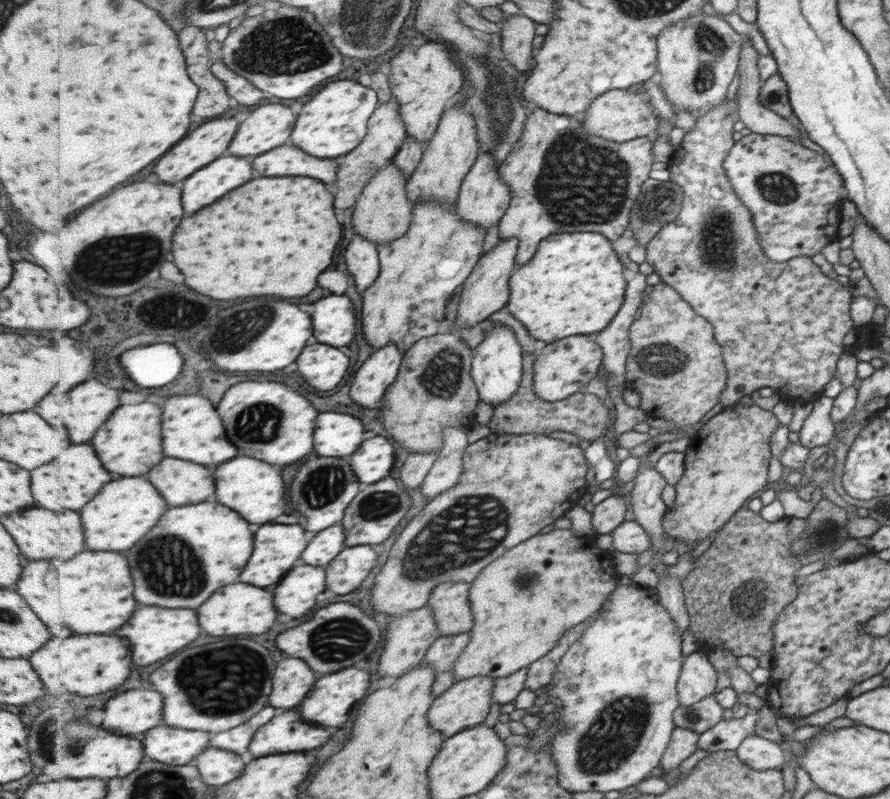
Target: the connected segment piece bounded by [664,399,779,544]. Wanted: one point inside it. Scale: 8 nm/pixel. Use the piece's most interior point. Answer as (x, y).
(726, 462)

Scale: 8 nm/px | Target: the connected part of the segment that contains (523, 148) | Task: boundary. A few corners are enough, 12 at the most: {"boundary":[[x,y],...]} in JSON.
{"boundary":[[533,105],[501,164],[519,264],[555,232],[621,239],[652,137]]}

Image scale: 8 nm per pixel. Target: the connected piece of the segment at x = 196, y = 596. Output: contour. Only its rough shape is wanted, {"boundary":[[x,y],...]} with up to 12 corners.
{"boundary":[[219,502],[171,508],[135,546],[135,598],[199,608],[237,582],[255,536]]}

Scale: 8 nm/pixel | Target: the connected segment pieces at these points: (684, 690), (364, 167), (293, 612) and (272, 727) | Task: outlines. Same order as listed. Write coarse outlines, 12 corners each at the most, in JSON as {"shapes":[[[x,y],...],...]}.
{"shapes":[[[708,653],[684,658],[683,707],[717,694],[718,670]],[[394,96],[371,118],[367,142],[343,158],[337,208],[354,208],[408,135]],[[297,566],[275,588],[275,606],[301,618],[327,586],[325,568]],[[289,710],[255,734],[249,750],[269,754],[325,746],[339,728],[307,724]]]}

